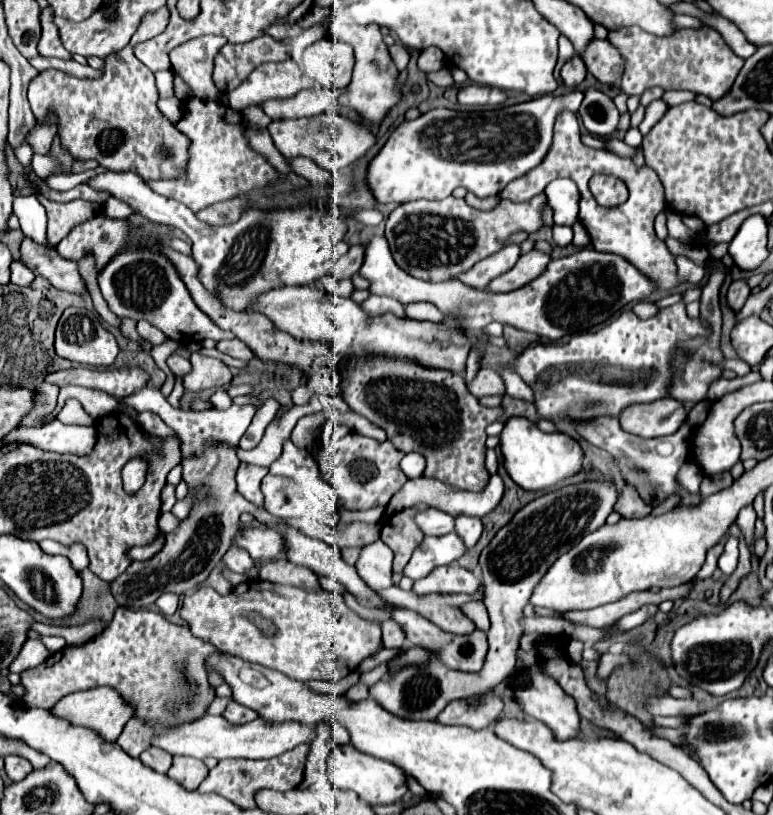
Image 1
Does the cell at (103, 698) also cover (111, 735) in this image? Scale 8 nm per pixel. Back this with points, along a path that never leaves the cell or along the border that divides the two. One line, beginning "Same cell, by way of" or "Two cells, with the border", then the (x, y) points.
Same cell, by way of (102, 717)

